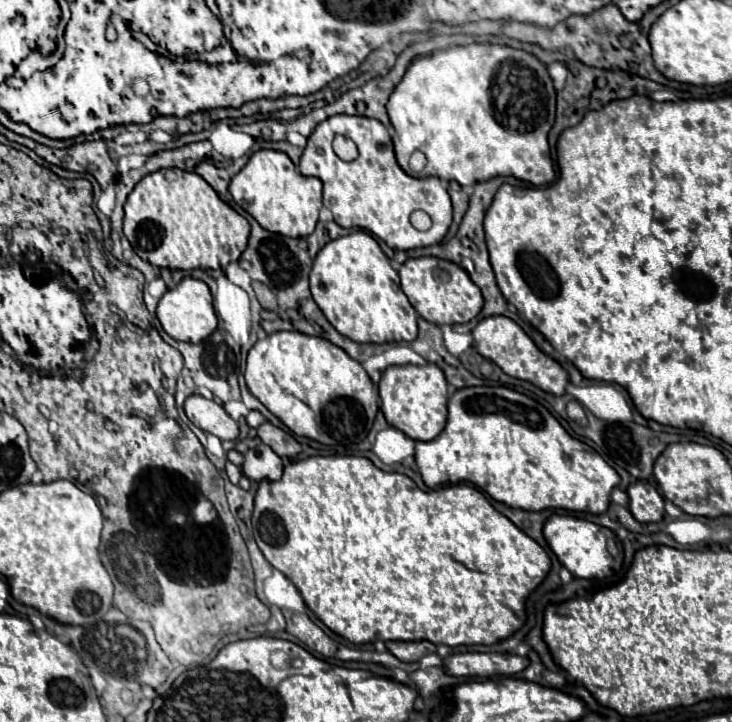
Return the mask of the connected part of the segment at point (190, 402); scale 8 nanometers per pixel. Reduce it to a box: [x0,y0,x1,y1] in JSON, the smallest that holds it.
[184,395,238,441]

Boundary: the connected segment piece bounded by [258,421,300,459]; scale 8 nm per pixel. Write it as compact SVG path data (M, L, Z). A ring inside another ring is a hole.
M268 421L258 427L258 437L280 457L294 459L300 453L300 443L288 431L284 431L280 427L274 427Z

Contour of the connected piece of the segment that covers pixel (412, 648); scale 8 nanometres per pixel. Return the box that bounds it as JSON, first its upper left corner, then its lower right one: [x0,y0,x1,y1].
[386,641,436,663]

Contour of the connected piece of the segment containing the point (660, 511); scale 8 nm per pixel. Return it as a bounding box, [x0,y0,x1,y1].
[628,481,664,523]

